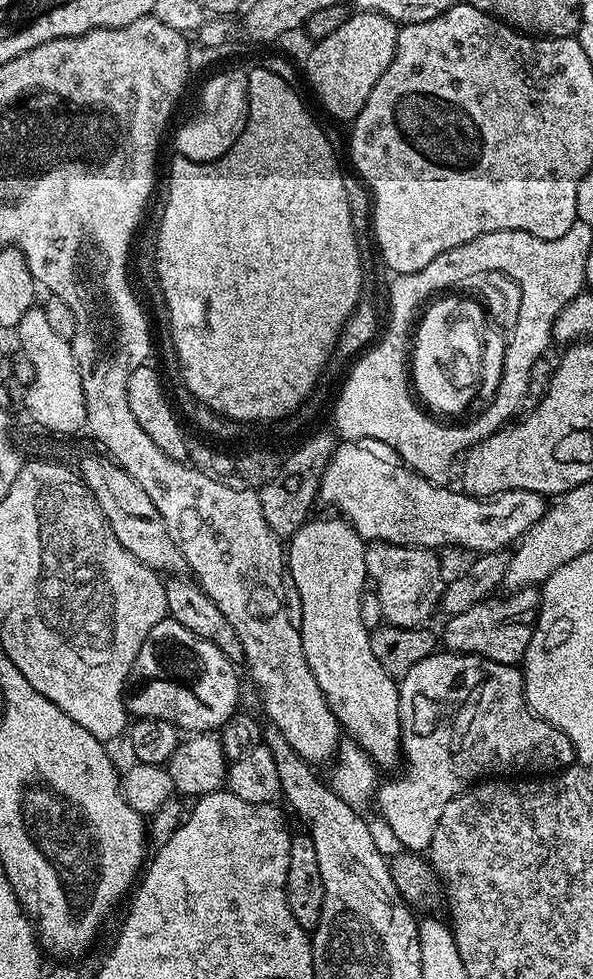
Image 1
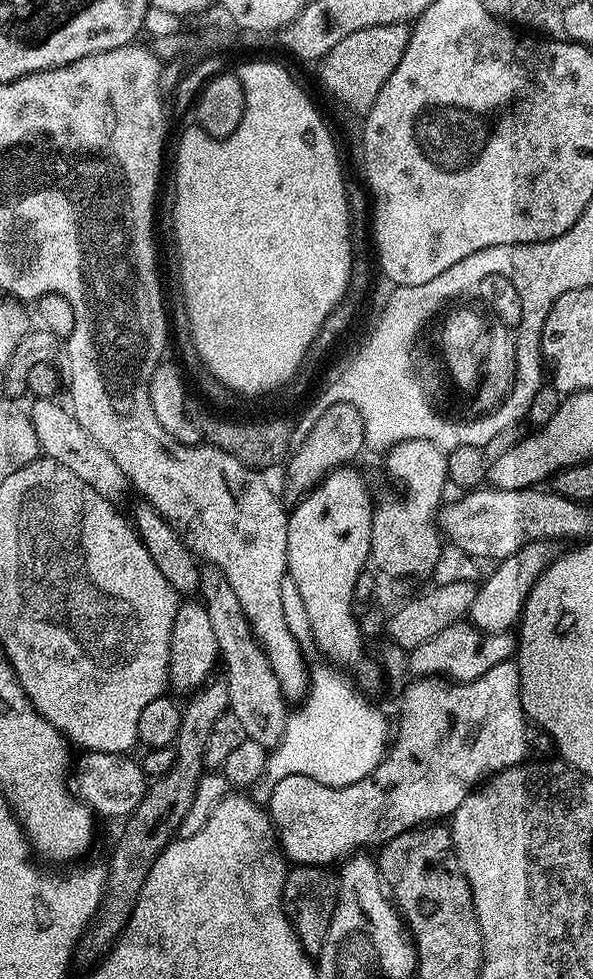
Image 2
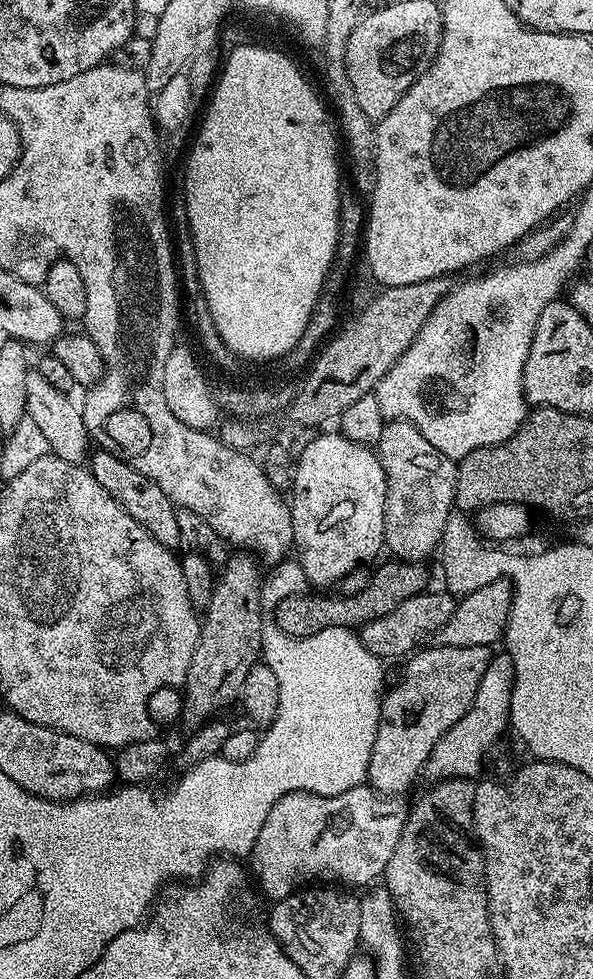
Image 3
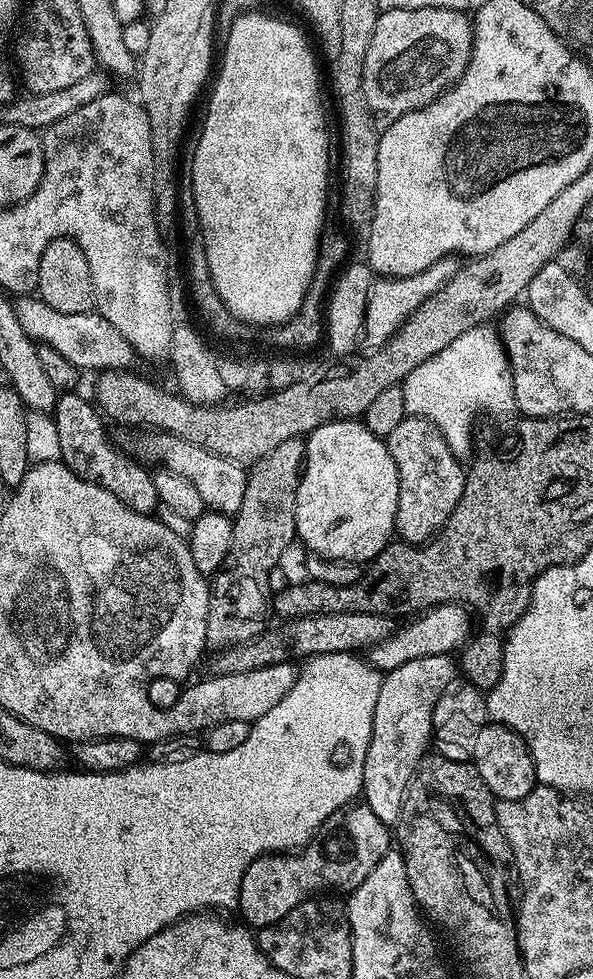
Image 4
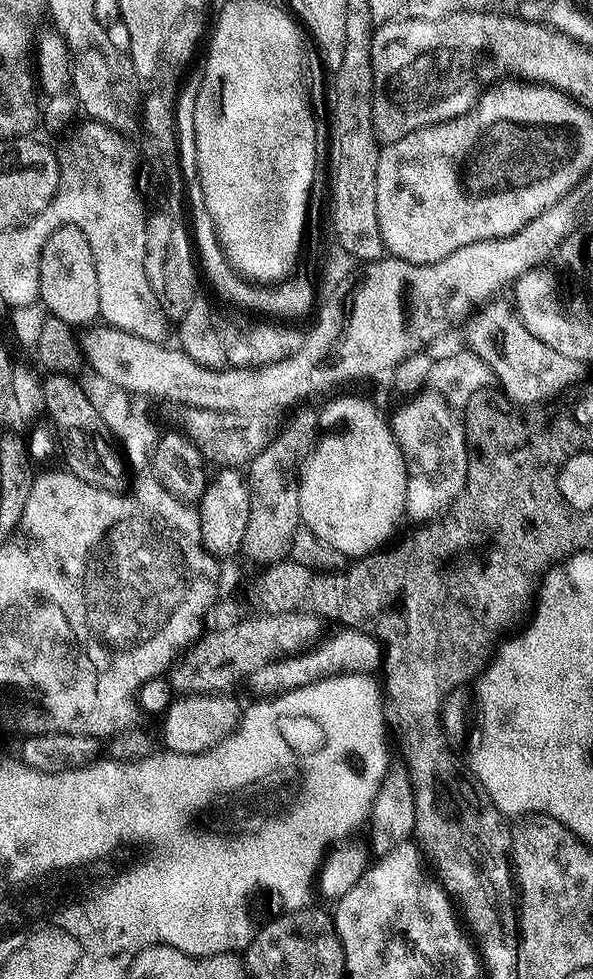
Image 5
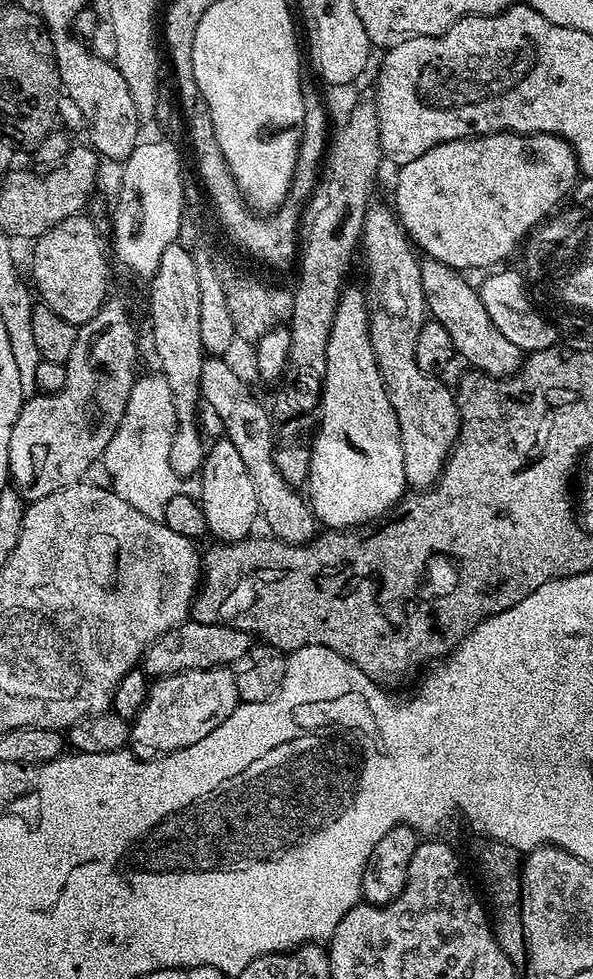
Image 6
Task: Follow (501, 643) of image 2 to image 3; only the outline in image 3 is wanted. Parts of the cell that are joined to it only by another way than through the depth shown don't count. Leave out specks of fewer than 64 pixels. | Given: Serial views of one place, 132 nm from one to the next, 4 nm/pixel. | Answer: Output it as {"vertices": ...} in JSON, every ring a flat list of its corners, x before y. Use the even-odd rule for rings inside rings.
{"vertices":[[436,644,421,647,407,657,408,665,400,676,400,681,392,689,383,693,380,702,380,721,374,738,374,750,370,750,367,783,376,791,385,794,402,794,416,778,416,774,425,769,432,747,440,735,449,726,459,722,470,710,474,698,478,694,478,686,482,682,482,674,486,674,490,652,482,646,450,646]]}

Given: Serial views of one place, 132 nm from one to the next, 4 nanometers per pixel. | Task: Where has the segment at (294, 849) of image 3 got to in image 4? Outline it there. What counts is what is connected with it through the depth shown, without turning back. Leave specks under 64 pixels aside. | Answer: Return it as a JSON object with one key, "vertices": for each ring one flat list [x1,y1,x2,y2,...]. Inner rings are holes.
{"vertices":[[363,802,337,811,335,824,336,833,325,844,309,842,299,849,298,854,265,854,250,862,240,883,238,901,238,912,244,915,245,925,256,930,268,928,295,904,319,893,316,892,319,888,356,888,390,850,389,825,382,823,378,814]]}

